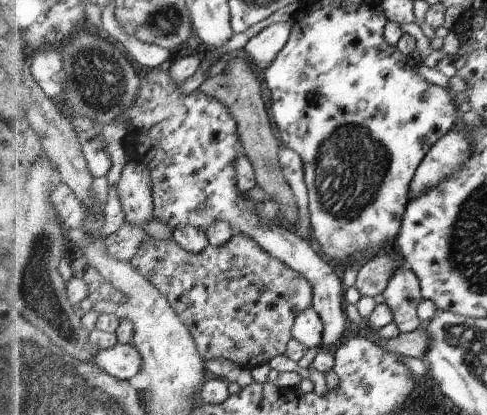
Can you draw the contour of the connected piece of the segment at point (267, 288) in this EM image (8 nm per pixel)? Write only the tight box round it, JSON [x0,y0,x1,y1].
[132,233,313,370]

